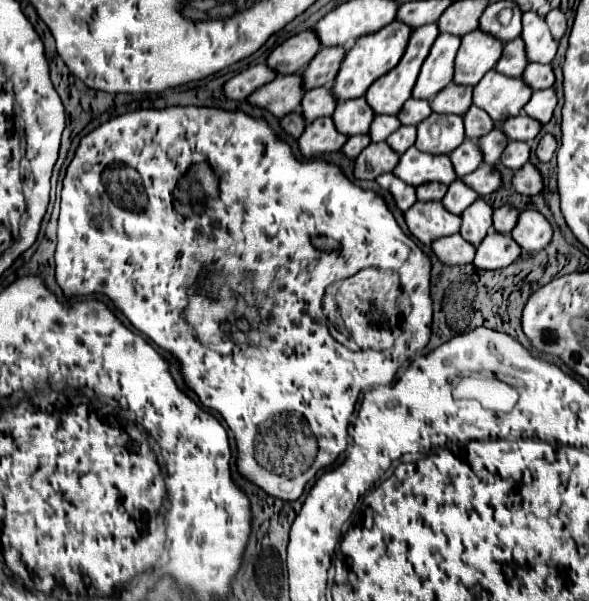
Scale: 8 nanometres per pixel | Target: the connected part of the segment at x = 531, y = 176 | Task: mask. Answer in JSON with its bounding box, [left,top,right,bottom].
[512,163,542,195]

